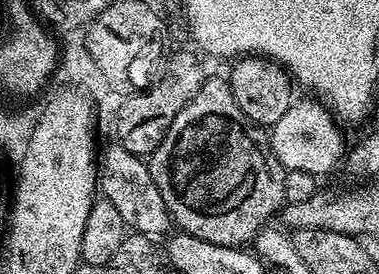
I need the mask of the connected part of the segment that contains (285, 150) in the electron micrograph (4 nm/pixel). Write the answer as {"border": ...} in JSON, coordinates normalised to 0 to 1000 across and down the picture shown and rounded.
{"border":[[[784,358],[770,372],[765,398],[755,398],[755,412],[715,464],[718,555],[752,624],[794,624],[852,646],[863,624],[900,606],[913,562],[913,526],[908,529],[908,493],[897,482],[900,453],[863,387],[831,358],[810,358]]]}

